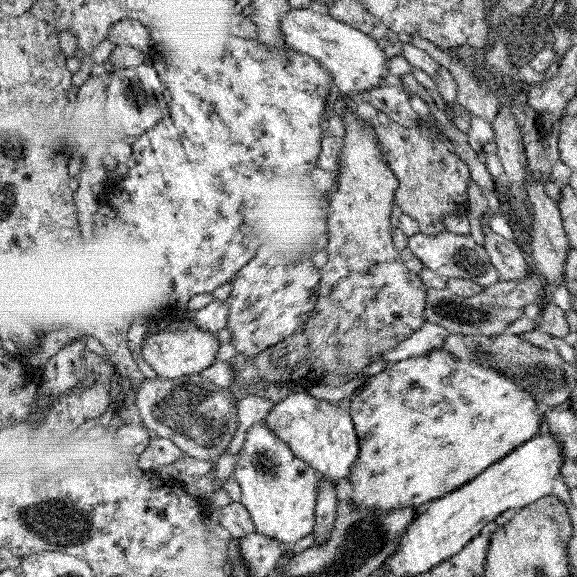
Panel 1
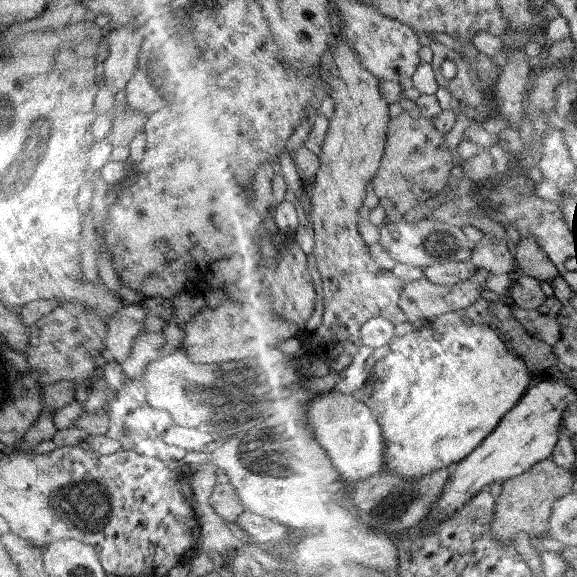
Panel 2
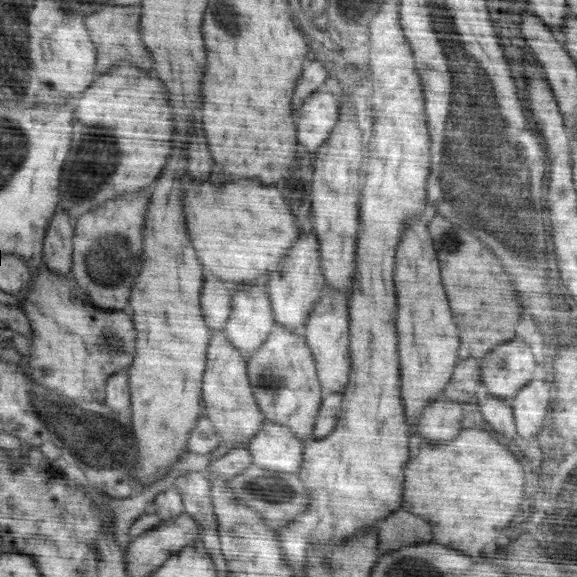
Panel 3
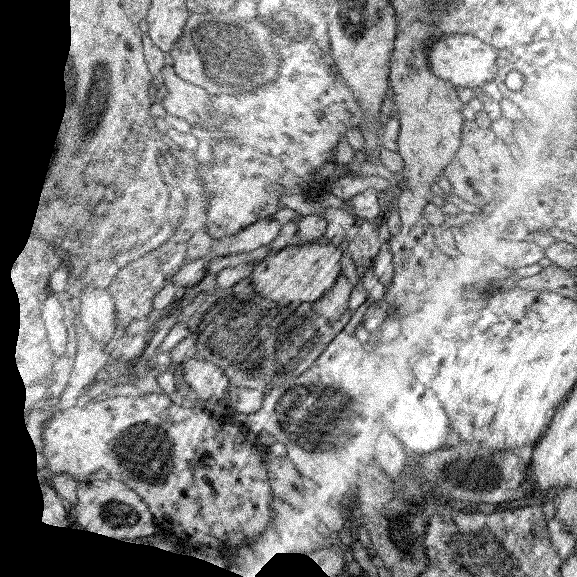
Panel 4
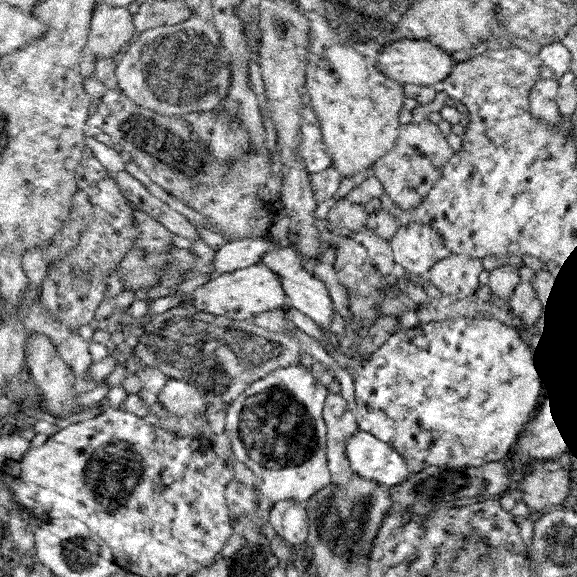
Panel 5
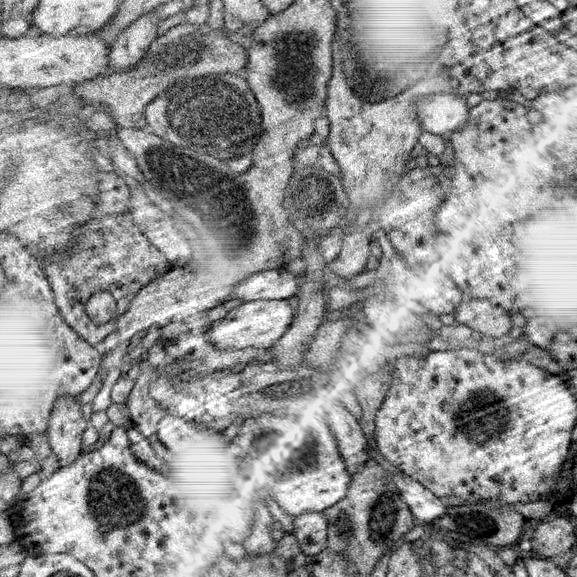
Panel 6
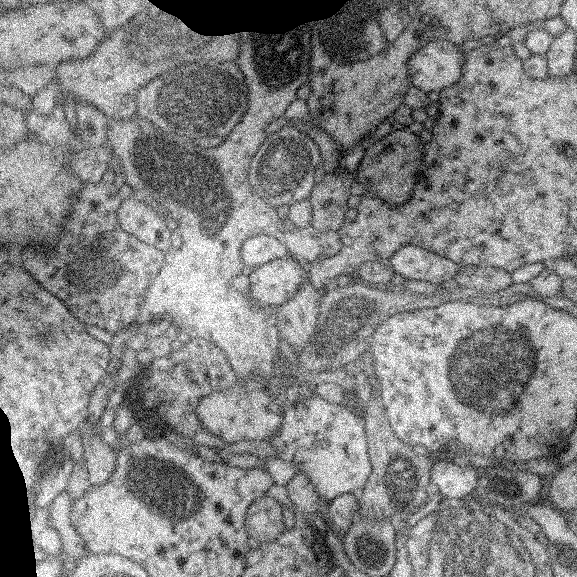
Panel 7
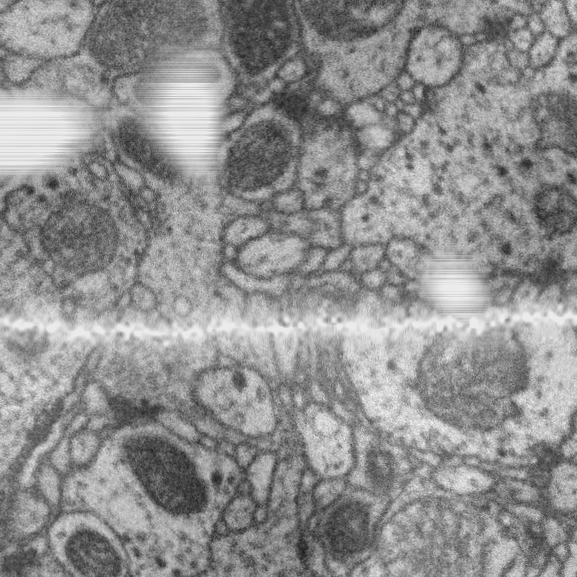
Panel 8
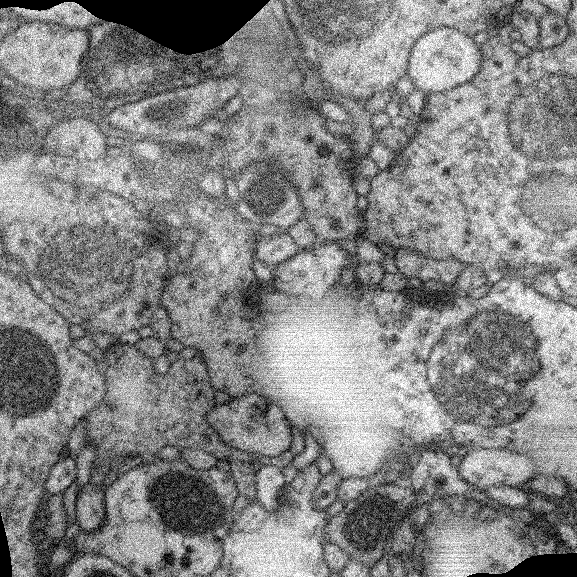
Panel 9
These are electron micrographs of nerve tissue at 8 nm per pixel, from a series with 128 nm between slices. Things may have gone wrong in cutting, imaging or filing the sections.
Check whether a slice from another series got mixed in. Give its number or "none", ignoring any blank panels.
3

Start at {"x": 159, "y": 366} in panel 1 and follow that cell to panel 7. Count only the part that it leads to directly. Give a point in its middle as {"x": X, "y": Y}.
{"x": 277, "y": 282}

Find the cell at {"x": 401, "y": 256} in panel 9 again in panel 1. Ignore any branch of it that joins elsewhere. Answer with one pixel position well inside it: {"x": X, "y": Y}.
{"x": 452, "y": 255}

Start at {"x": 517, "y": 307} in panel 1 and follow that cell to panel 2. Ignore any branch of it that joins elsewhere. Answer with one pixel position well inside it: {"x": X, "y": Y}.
{"x": 422, "y": 299}

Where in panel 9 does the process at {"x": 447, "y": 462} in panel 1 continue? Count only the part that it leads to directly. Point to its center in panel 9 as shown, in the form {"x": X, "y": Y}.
{"x": 513, "y": 370}

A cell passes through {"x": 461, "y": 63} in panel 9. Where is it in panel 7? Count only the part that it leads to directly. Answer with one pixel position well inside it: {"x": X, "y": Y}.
{"x": 440, "y": 65}

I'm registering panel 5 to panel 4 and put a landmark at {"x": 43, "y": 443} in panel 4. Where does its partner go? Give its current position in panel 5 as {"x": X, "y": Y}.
{"x": 2, "y": 482}

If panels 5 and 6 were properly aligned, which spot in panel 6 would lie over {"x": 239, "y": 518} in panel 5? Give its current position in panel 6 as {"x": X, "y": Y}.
{"x": 239, "y": 533}

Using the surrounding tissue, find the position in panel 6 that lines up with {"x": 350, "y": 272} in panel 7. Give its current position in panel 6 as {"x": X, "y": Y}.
{"x": 359, "y": 316}

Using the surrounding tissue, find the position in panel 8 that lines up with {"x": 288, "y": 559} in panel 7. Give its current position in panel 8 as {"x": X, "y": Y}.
{"x": 262, "y": 557}

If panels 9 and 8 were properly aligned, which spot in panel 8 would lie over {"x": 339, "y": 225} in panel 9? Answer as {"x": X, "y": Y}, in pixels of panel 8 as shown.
{"x": 334, "y": 204}

